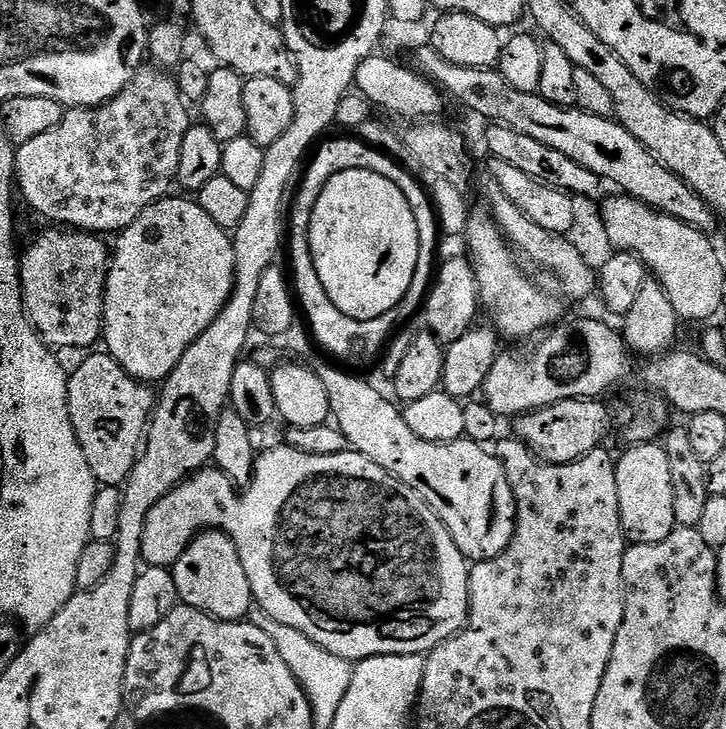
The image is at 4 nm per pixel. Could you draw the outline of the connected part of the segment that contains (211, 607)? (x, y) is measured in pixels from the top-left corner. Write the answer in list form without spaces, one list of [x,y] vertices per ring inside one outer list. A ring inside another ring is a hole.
[[[209,530],[193,538],[170,571],[179,603],[197,608],[218,621],[243,621],[254,607],[250,578],[246,578],[246,570],[242,570],[242,558],[238,558],[236,544],[224,532]]]

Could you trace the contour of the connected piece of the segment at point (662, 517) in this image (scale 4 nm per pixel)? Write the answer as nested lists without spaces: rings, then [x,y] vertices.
[[[633,443],[616,460],[618,510],[625,537],[631,543],[662,542],[678,526],[674,518],[674,482],[670,482],[670,458],[659,443]]]

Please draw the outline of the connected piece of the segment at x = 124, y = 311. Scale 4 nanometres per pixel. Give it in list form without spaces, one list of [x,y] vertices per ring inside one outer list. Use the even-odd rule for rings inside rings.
[[[165,198],[151,204],[133,224],[115,237],[104,287],[102,344],[135,380],[163,382],[182,354],[218,318],[234,286],[232,236],[192,198]]]

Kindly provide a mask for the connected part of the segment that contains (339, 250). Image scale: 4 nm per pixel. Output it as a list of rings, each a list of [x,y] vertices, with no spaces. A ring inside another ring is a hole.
[[[369,169],[342,170],[341,173],[335,174],[326,182],[322,194],[318,196],[317,205],[314,206],[313,210],[313,217],[310,218],[309,248],[312,251],[314,268],[317,270],[318,278],[322,280],[326,294],[330,296],[330,301],[334,302],[335,306],[342,310],[342,314],[358,320],[378,318],[379,315],[400,307],[400,303],[404,301],[410,286],[414,282],[414,270],[418,266],[418,250],[420,249],[416,209],[410,206],[406,194],[402,194],[402,190],[398,190],[398,186],[390,178],[371,172]]]

